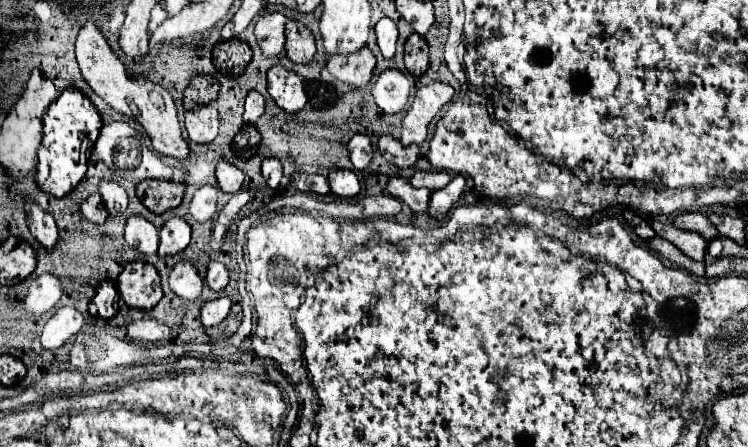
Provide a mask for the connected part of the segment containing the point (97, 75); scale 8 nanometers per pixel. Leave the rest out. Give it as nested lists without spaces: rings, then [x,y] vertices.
[[[86,22],[80,28],[80,34],[76,38],[76,58],[82,70],[84,80],[90,84],[90,88],[114,110],[124,112],[126,116],[134,116],[136,122],[140,122],[146,132],[152,138],[154,150],[166,156],[174,156],[178,160],[184,160],[188,156],[188,142],[182,138],[178,116],[176,116],[176,104],[168,90],[164,90],[160,84],[144,78],[144,76],[132,76],[126,74],[124,62],[112,52],[108,40],[104,38],[98,22]]]

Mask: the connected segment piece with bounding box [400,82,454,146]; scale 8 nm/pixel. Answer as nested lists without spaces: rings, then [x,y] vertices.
[[[430,82],[428,86],[422,86],[402,120],[400,142],[404,146],[422,144],[428,134],[428,124],[438,114],[438,110],[452,100],[452,94],[454,88],[444,82]]]

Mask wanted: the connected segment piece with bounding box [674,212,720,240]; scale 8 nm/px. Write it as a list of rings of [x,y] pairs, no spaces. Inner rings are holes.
[[[686,212],[686,214],[676,216],[674,218],[674,226],[682,228],[682,230],[698,232],[706,240],[714,240],[714,238],[720,236],[718,230],[712,226],[712,222],[704,214],[700,214],[700,212]]]

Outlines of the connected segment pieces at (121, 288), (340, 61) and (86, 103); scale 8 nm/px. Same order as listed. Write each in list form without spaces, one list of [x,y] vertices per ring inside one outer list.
[[[140,260],[128,262],[124,266],[120,276],[116,278],[116,288],[130,308],[150,310],[162,298],[162,286],[156,268]]]
[[[368,46],[352,54],[334,54],[328,56],[328,70],[342,82],[352,86],[364,86],[372,78],[372,70],[376,66],[376,58]]]
[[[66,88],[42,116],[42,126],[44,136],[38,150],[38,168],[34,176],[44,192],[62,198],[86,174],[90,152],[102,128],[102,118],[94,104],[78,88]]]

